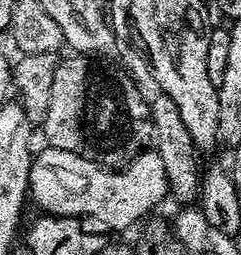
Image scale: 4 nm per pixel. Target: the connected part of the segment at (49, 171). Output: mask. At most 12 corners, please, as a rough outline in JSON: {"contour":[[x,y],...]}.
{"contour":[[48,145],[29,164],[46,215],[136,228],[170,194],[156,150],[122,171]]}

